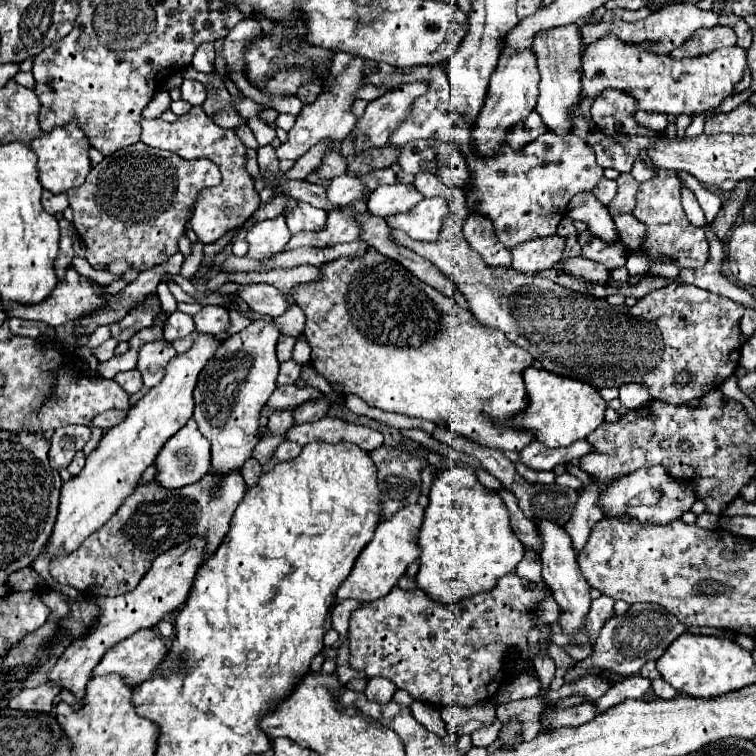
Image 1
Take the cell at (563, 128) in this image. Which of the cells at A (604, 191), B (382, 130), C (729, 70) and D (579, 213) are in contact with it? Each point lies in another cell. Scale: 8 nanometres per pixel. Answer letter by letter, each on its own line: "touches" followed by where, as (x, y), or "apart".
A: apart
B: apart
C: touches (580, 77)
D: apart

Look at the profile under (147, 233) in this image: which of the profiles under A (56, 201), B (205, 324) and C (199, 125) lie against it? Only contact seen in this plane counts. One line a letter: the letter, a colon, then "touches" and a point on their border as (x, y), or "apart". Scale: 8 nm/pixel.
A: touches (67, 198)
B: apart
C: touches (190, 159)

